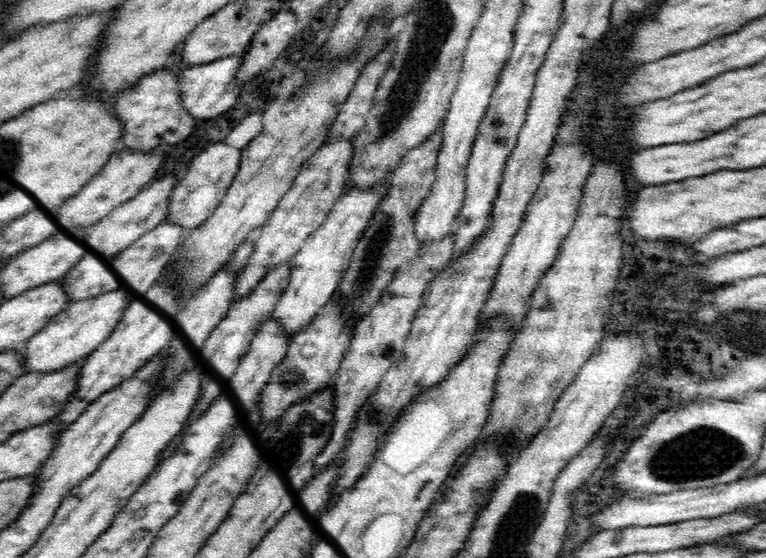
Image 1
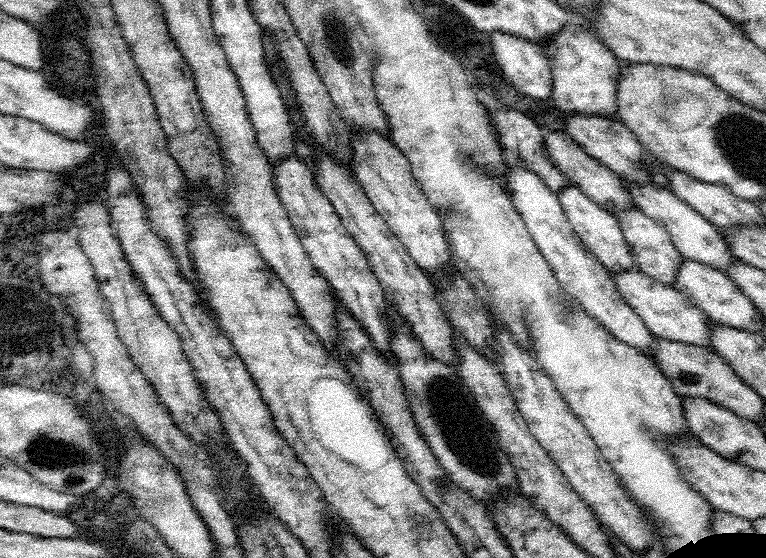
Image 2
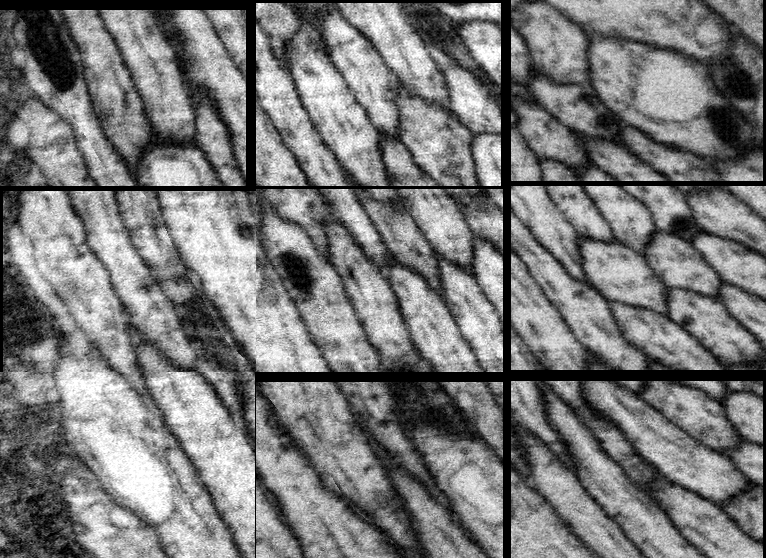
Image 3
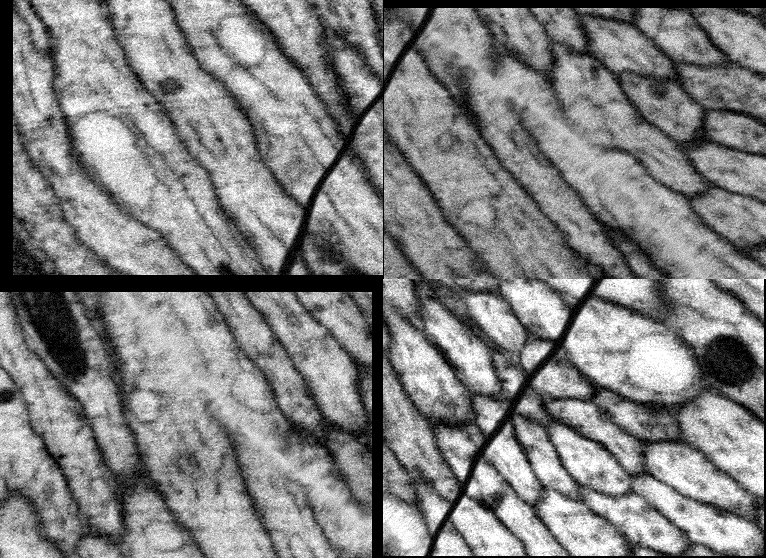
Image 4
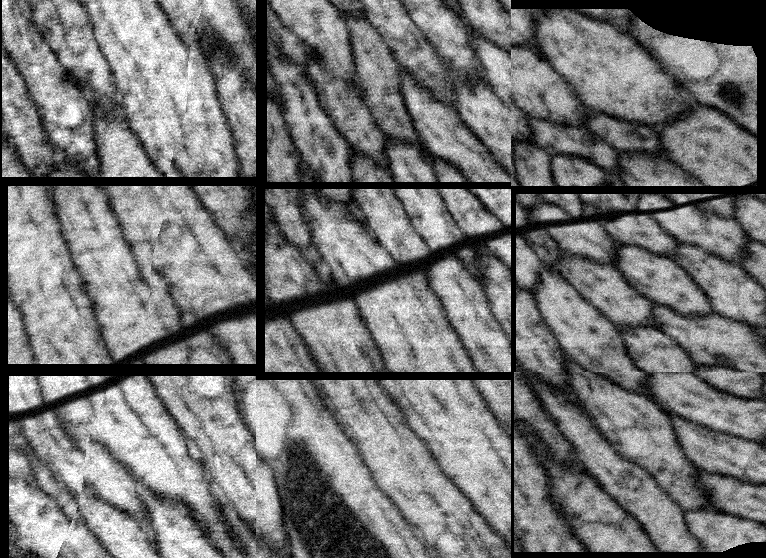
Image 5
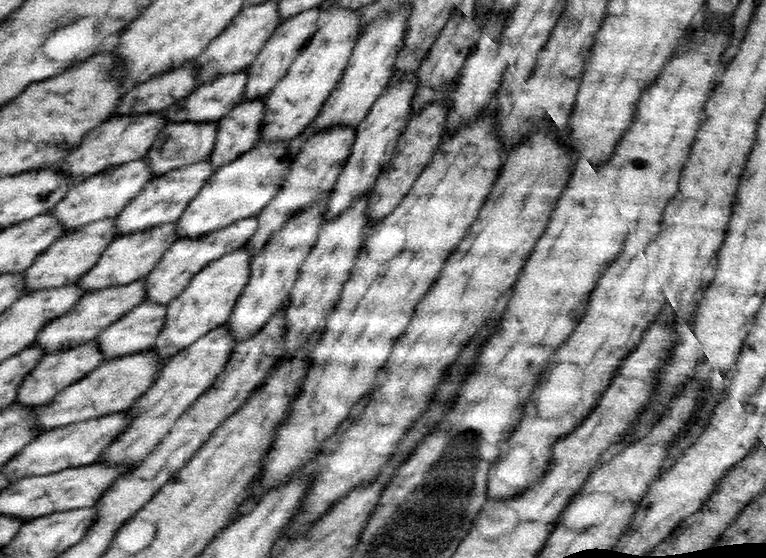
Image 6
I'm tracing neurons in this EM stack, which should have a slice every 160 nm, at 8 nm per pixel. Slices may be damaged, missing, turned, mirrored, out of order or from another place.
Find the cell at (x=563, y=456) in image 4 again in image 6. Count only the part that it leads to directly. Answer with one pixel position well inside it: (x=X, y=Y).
(x=179, y=144)

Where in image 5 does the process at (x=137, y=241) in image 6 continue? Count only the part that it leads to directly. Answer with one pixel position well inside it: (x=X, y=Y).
(x=663, y=281)

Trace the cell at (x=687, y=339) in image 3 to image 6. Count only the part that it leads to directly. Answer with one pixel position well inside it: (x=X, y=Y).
(x=182, y=259)

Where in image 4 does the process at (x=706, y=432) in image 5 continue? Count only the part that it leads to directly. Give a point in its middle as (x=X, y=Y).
(x=749, y=224)

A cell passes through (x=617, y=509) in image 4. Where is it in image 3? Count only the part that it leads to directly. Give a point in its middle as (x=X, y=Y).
(x=678, y=263)

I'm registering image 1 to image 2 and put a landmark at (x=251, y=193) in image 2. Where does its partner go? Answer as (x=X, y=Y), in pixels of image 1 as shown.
(x=513, y=192)

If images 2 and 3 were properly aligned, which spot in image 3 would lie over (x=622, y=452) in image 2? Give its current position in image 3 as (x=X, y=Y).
(x=605, y=447)

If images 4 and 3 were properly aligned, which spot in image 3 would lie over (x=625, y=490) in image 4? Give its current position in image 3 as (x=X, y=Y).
(x=635, y=212)

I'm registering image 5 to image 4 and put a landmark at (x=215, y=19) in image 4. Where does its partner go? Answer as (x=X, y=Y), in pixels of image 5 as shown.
(x=209, y=301)

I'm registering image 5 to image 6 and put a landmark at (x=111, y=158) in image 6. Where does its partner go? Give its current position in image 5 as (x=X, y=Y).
(x=641, y=177)

